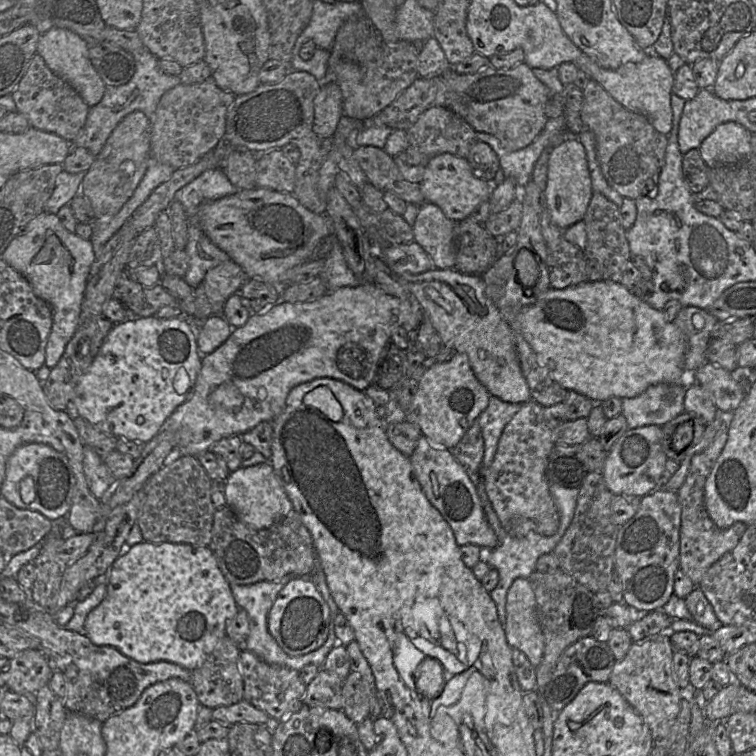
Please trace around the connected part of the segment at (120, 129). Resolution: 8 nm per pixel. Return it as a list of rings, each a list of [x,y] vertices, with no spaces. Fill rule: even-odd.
[[[130,111],[124,114],[116,123],[105,143],[97,154],[93,155],[90,166],[81,173],[80,194],[88,201],[93,211],[93,219],[104,215],[116,214],[141,181],[148,157],[148,121],[140,111]]]

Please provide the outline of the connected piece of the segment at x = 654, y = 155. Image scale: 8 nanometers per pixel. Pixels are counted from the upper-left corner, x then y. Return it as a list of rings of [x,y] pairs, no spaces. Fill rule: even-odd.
[[[589,80],[583,90],[581,119],[596,140],[597,156],[603,176],[623,198],[637,199],[648,179],[657,184],[665,163],[668,136],[658,132],[649,120],[617,103],[596,81]]]

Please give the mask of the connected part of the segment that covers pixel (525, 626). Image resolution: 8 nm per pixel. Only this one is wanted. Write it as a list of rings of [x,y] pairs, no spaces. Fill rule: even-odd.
[[[516,578],[511,584],[505,604],[504,632],[508,644],[522,651],[537,667],[544,653],[544,636],[537,616],[533,589],[525,578]]]

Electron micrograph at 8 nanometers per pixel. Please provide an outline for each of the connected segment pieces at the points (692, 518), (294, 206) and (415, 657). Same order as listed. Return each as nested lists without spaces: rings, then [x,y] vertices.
[[[725,426],[720,430],[713,442],[699,455],[692,459],[688,474],[677,494],[681,505],[680,524],[680,559],[679,567],[698,586],[702,577],[717,560],[733,550],[748,526],[743,522],[735,522],[728,528],[718,528],[710,518],[704,504],[704,486],[716,460],[723,450],[728,437]]]
[[[261,187],[238,190],[232,195],[202,203],[198,209],[198,224],[211,242],[242,268],[247,278],[257,278],[278,291],[282,288],[281,275],[306,261],[321,241],[333,234],[332,223],[326,214],[308,210],[292,193]]]
[[[397,633],[394,643],[393,665],[413,696],[419,696],[415,685],[417,666],[426,658],[408,639],[405,633]]]

